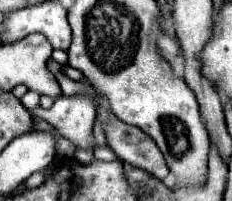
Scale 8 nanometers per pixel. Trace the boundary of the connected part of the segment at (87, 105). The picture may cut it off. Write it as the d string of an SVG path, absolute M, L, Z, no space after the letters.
M86 92L74 96L60 96L50 110L38 108L32 112L32 116L44 118L78 148L92 150L92 124L96 118L96 104L92 100L94 98Z

